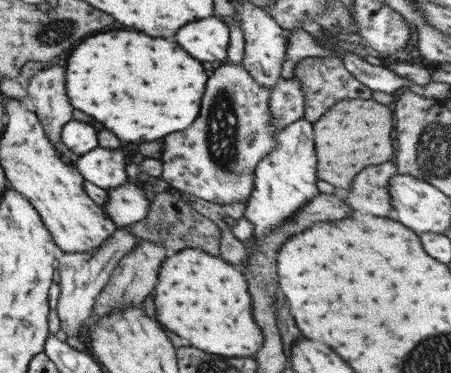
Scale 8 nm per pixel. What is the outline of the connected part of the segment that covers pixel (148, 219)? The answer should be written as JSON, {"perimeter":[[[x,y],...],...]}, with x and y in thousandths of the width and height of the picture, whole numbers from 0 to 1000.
{"perimeter":[[[381,509],[348,517],[341,539],[333,544],[330,574],[315,590],[277,606],[277,611],[288,627],[313,643],[337,646],[361,660],[379,681],[410,665],[435,665],[470,686],[486,686],[490,611],[483,592],[443,574]]]}

